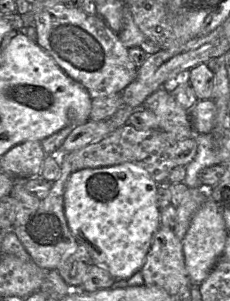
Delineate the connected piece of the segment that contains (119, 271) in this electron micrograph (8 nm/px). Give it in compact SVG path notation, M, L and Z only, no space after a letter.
M131 163L72 172L64 188L64 215L76 242L86 247L94 264L105 269L115 280L128 279L141 270L153 235L160 227L156 181Z

